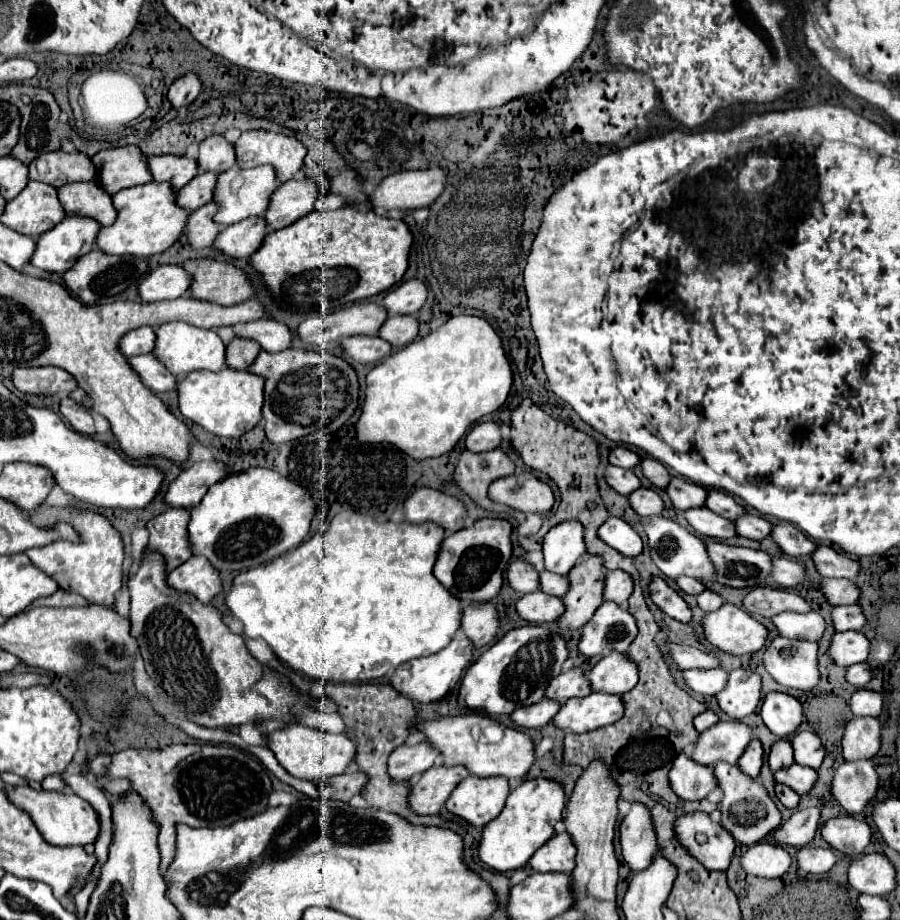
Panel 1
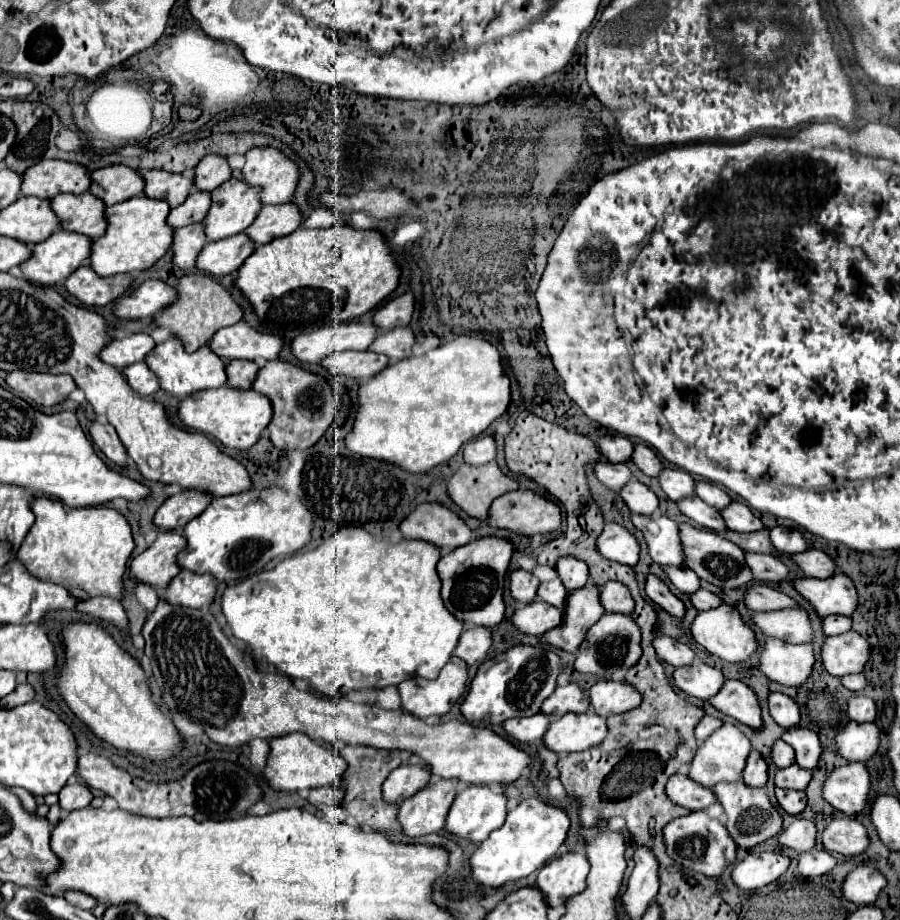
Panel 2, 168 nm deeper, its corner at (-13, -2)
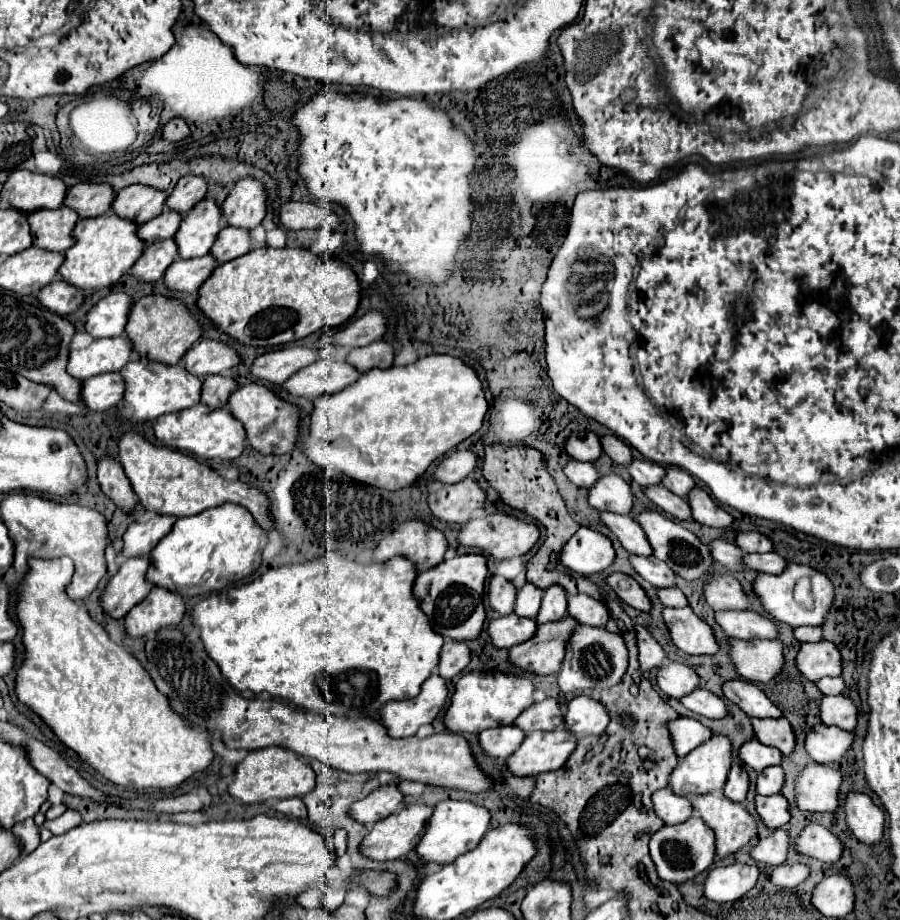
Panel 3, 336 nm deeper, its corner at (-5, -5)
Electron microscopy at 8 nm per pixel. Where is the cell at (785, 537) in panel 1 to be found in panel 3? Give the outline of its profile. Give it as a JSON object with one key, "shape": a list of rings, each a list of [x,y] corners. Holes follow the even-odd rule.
{"shape":[[[756,531],[738,533],[736,545],[738,545],[745,554],[764,553],[764,549],[766,549],[766,551],[774,551],[774,543],[772,543],[768,537],[764,537],[762,533],[756,533]]]}

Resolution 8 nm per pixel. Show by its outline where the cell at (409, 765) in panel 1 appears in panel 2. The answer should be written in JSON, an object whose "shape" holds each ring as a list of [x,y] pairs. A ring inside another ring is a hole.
{"shape":[[[424,764],[416,766],[398,766],[390,772],[390,776],[382,784],[382,794],[388,800],[388,804],[398,804],[410,796],[414,796],[418,790],[422,790],[430,780],[430,772]]]}

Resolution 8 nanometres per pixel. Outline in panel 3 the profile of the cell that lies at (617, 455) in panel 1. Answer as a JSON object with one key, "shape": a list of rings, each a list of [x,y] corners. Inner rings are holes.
{"shape":[[[574,433],[566,441],[566,451],[578,461],[596,461],[604,451],[596,433]]]}

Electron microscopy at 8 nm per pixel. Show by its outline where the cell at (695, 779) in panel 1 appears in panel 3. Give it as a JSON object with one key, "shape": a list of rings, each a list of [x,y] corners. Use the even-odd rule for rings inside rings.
{"shape":[[[670,787],[658,789],[652,795],[652,803],[654,803],[654,811],[656,815],[660,815],[660,819],[666,825],[674,825],[674,823],[682,823],[686,819],[692,817],[694,807],[690,803],[690,799],[676,795]]]}

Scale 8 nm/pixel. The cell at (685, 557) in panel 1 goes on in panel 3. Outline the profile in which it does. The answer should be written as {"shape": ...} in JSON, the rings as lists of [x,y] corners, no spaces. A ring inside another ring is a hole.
{"shape":[[[602,513],[602,521],[610,527],[610,531],[618,537],[622,547],[632,555],[654,555],[648,537],[638,521],[634,521],[630,515],[618,515],[618,513]]]}

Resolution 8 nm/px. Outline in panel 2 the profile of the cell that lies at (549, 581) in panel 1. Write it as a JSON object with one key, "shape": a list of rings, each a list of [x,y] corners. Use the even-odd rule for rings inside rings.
{"shape":[[[560,578],[542,582],[540,588],[538,588],[538,592],[536,592],[536,598],[538,598],[538,600],[542,600],[542,602],[554,606],[554,608],[560,608],[560,610],[562,610],[564,604],[566,604],[566,596],[568,596],[568,594],[566,594],[566,588],[562,586]]]}

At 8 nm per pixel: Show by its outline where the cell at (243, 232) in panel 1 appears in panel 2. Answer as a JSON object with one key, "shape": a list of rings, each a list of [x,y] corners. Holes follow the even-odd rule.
{"shape":[[[244,234],[208,242],[196,258],[196,268],[212,276],[226,276],[236,272],[252,252],[254,242],[250,242],[250,238]]]}

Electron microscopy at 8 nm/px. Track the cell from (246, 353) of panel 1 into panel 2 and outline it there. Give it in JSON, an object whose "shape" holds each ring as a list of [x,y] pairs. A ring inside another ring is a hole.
{"shape":[[[230,360],[226,364],[226,376],[228,376],[226,384],[238,390],[248,390],[256,378],[256,372],[258,372],[258,366],[254,362]]]}

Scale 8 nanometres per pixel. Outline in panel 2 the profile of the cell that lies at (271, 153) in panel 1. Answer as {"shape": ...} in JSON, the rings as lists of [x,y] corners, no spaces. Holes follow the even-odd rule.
{"shape":[[[254,148],[246,154],[242,180],[260,188],[262,204],[290,202],[296,184],[298,168],[276,148]]]}

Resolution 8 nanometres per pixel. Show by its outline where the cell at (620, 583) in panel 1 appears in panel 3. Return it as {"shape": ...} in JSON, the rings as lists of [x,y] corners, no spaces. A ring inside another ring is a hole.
{"shape":[[[586,593],[572,595],[568,599],[568,615],[578,619],[578,623],[586,623],[586,625],[594,625],[594,627],[602,627],[610,619],[610,611],[608,611],[606,603],[594,599]]]}

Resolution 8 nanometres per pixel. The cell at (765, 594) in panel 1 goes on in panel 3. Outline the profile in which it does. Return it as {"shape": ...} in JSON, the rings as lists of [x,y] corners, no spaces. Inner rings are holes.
{"shape":[[[730,575],[712,577],[704,587],[704,599],[714,611],[750,609],[750,601],[746,599],[742,585],[738,583],[738,579]]]}

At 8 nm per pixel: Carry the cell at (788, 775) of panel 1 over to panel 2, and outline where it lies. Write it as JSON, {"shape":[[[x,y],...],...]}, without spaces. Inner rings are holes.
{"shape":[[[792,764],[788,768],[782,768],[776,772],[776,786],[778,788],[790,788],[790,790],[804,790],[806,784],[812,778],[812,770],[804,770],[798,764]]]}

